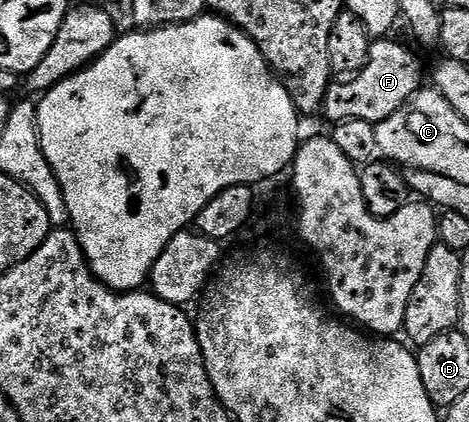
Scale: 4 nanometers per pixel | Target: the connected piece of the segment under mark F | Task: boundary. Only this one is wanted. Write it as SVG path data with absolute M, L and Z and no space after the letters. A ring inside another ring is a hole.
M378 37L370 44L370 60L364 69L345 81L331 82L321 114L327 115L331 124L355 119L377 125L409 103L422 86L422 67L417 57L404 44L397 43L394 37Z

